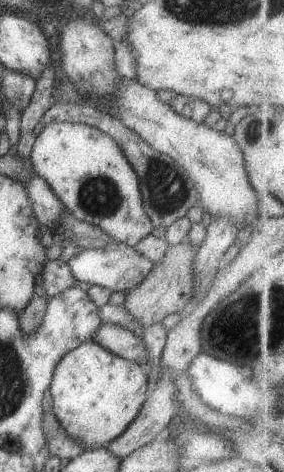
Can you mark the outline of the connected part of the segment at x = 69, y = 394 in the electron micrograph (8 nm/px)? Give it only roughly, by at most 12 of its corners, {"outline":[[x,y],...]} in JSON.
{"outline":[[90,340],[49,389],[69,437],[120,437],[151,388],[142,366]]}

